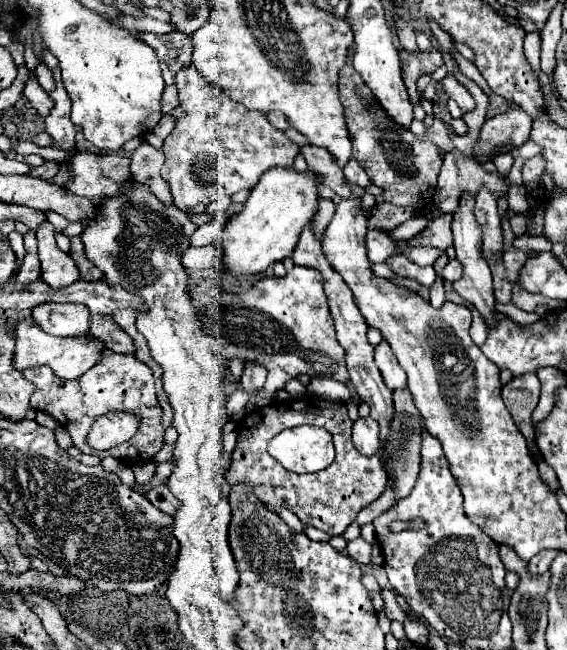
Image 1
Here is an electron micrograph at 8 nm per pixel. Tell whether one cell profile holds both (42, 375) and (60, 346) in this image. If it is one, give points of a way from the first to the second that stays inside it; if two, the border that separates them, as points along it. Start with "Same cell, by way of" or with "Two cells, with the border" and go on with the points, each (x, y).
Two cells, with the border (23, 371), (29, 367), (46, 365), (52, 368), (58, 378), (72, 381), (82, 376), (84, 372), (96, 367), (96, 364), (101, 360), (107, 349)

